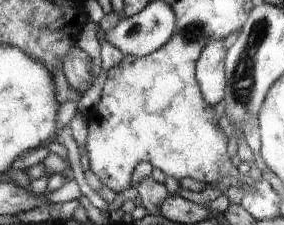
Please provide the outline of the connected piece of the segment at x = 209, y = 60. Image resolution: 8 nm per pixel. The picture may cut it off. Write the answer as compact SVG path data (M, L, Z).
M223 40L211 42L201 53L199 64L196 65L196 79L199 83L204 100L212 108L224 98L228 76L224 70L226 49Z

